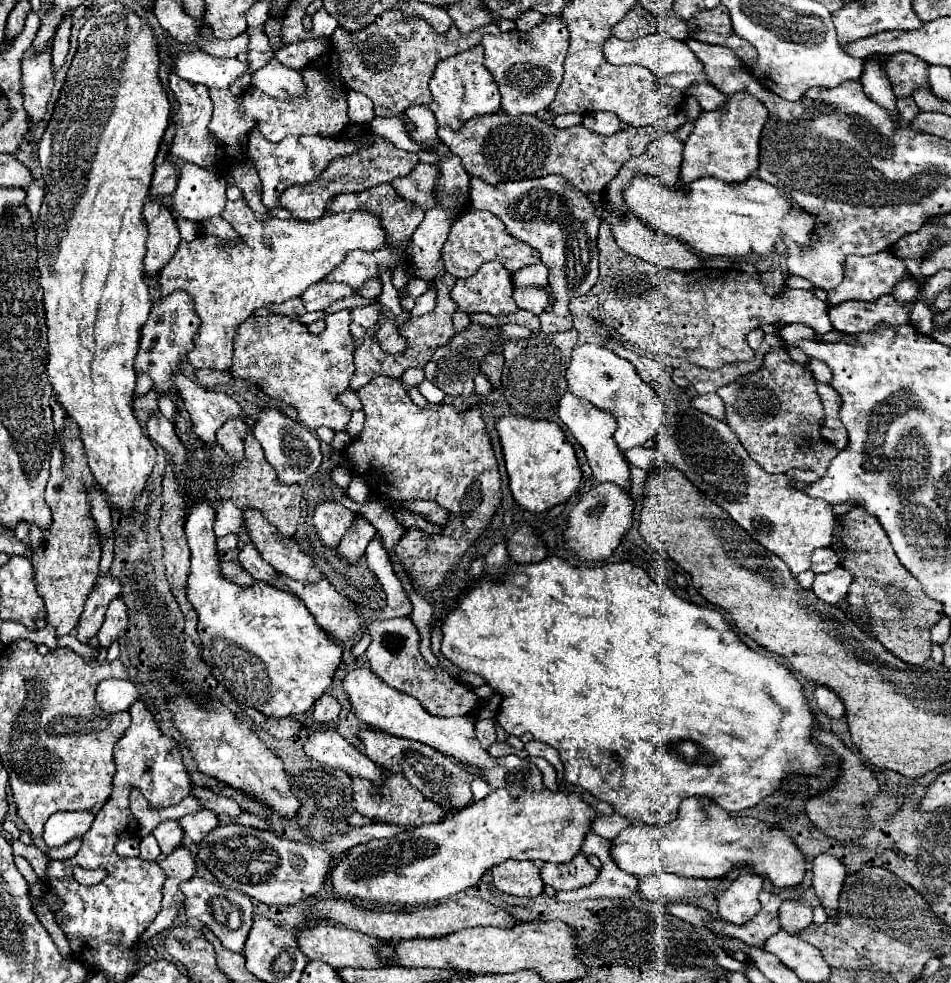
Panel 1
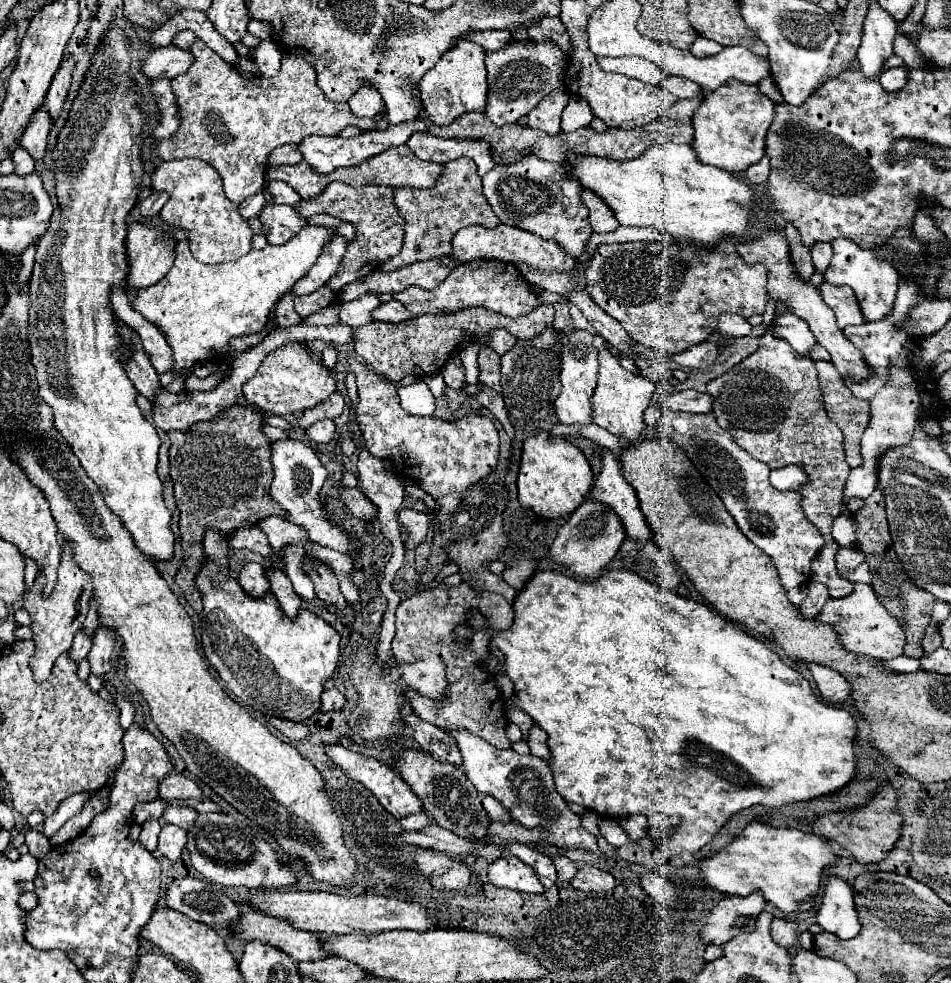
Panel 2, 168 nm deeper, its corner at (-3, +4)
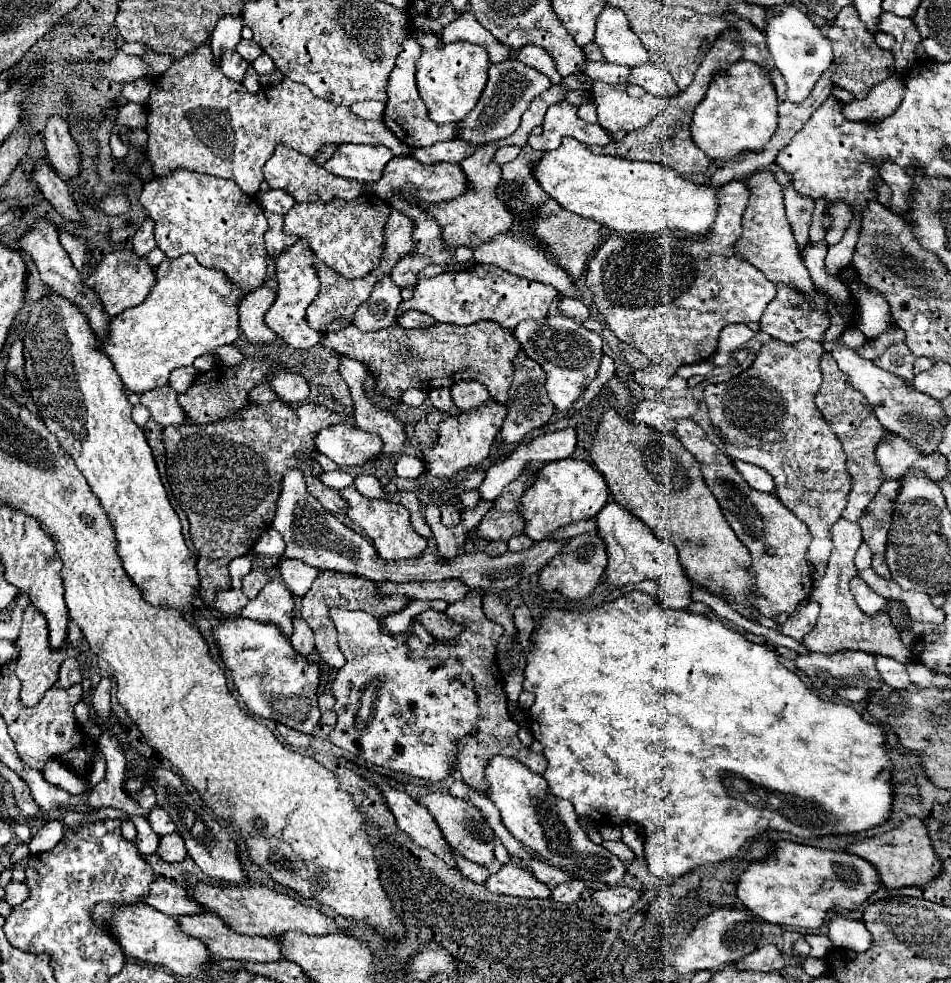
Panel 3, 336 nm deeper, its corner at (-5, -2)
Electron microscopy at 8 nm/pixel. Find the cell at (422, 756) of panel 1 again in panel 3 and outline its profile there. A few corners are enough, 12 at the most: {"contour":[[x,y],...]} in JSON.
{"contour":[[425,794],[455,852],[491,866],[495,834],[473,804],[447,794]]}

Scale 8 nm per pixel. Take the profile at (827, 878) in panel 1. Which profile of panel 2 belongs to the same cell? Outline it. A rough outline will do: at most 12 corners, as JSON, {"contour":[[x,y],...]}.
{"contour":[[829,878],[817,922],[843,940],[859,934],[853,890]]}

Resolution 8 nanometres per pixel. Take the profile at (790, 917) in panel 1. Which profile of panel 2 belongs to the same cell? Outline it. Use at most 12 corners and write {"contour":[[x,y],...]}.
{"contour":[[775,918],[771,938],[783,948],[799,942],[797,924]]}

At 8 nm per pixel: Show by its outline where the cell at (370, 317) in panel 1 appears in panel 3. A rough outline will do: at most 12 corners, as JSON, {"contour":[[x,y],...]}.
{"contour":[[407,310],[397,316],[403,328],[429,328],[429,314]]}

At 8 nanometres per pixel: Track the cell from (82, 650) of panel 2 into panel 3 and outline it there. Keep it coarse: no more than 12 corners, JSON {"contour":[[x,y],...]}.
{"contour":[[75,650],[59,668],[61,688],[81,682],[83,652]]}

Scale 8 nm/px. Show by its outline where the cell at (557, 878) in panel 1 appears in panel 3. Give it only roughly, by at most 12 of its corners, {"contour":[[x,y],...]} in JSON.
{"contour":[[625,886],[593,892],[607,912],[619,914],[639,900],[639,892]]}

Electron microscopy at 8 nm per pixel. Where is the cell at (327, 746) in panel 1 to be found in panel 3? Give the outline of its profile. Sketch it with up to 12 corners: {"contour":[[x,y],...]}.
{"contour":[[377,784],[399,830],[455,868],[449,844],[425,806]]}

